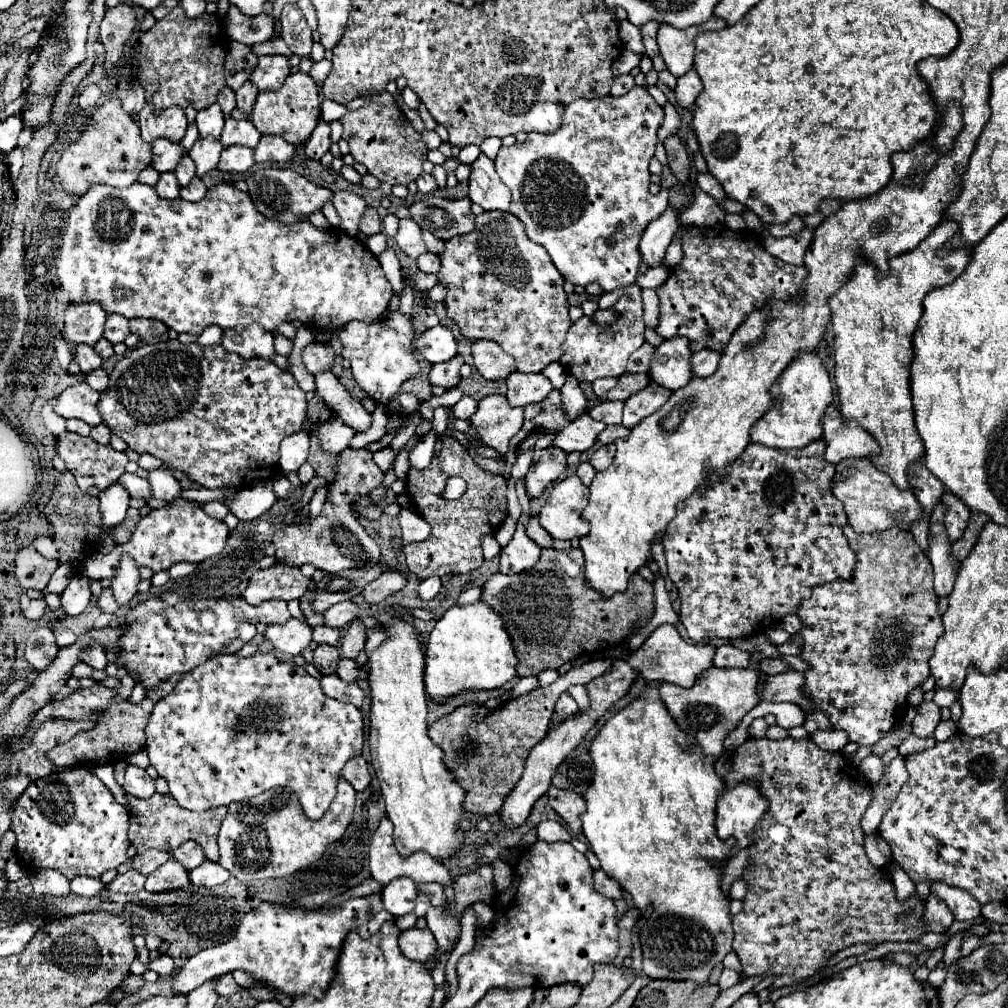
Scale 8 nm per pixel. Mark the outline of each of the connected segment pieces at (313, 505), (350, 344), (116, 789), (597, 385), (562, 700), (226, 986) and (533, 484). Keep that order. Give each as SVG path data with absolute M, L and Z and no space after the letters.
M323 486L318 488L309 502L309 513L308 519L313 519L318 516L322 510L322 506L325 504L327 499L328 487Z
M383 311L375 323L347 323L337 331L341 341L341 357L351 363L355 381L363 391L367 391L375 401L387 403L403 381L415 377L421 369L415 357L415 329L411 319L401 311Z
M101 765L97 766L94 770L95 774L99 779L109 788L113 793L115 800L127 807L127 800L125 797L125 790L122 790L122 787L115 781L114 778L114 768L113 765Z
M607 377L607 379L597 379L597 381L593 381L593 391L599 395L599 397L603 397L613 385L617 383L617 377Z
M563 693L555 705L555 715L561 717L561 715L569 715L569 713L577 713L579 707L575 703L575 699L569 695L569 693Z
M225 973L225 975L219 977L217 991L219 991L219 995L233 995L233 993L239 991L239 985L235 983L235 979L233 979L231 973Z
M557 447L535 451L533 467L527 473L527 491L531 497L541 497L547 485L557 481L567 469L567 453Z

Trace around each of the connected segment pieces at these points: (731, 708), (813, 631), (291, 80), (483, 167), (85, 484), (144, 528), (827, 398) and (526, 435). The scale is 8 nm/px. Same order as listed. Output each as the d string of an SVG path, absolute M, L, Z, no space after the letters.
M709 667L707 671L703 671L703 675L699 675L699 679L691 689L683 689L671 683L661 683L659 697L665 703L671 717L675 719L675 723L679 725L679 729L695 737L695 741L703 749L703 755L711 755L719 759L725 753L723 747L725 737L739 725L745 713L759 703L757 671L751 667L747 669Z
M847 525L845 537L857 555L853 577L815 587L811 597L799 605L797 617L803 627L795 635L803 639L799 657L809 665L809 669L803 671L803 695L813 699L811 703L827 715L833 729L847 731L849 741L859 747L873 747L895 727L905 705L909 705L909 693L931 675L927 661L933 655L937 637L943 635L943 621L937 611L939 597L933 589L931 561L909 531L905 533L901 527L891 527L883 533L861 535Z
M291 73L279 91L265 91L257 95L251 121L261 135L279 135L293 145L301 145L309 139L313 129L319 125L321 99L315 81L305 73Z
M481 153L471 167L473 171L469 177L469 199L487 211L509 211L511 193L507 191L507 185L499 179L495 163L485 153Z
M63 431L59 435L57 441L57 453L59 457L65 461L67 469L75 475L75 481L79 485L79 489L87 495L99 495L103 493L109 485L117 483L119 475L125 473L125 465L127 465L127 455L121 451L115 451L111 445L95 445L91 437L81 437L69 431Z
M173 499L169 507L155 509L149 515L145 515L127 543L115 545L111 553L103 555L103 579L115 577L115 571L119 571L119 559L123 553L131 555L137 567L167 571L173 563L179 563L179 561L201 563L203 559L209 559L221 553L225 547L227 535L229 535L229 527L225 525L225 521L217 521L209 517L203 509L199 509L197 505L185 499Z
M799 353L799 357L795 357L793 363L775 381L771 395L775 397L775 407L751 427L751 443L761 443L773 449L803 449L811 441L821 439L821 417L833 399L833 389L829 373L817 353Z
M553 389L547 395L547 399L527 405L525 407L525 423L509 443L509 453L505 457L507 465L511 467L513 461L517 459L517 455L529 447L533 447L539 437L543 437L547 433L557 433L563 427L567 427L569 423L571 421L565 415L565 409L561 403L561 393L557 389Z

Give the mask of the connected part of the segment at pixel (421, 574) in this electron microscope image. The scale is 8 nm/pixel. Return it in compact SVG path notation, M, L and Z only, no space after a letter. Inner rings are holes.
M441 437L441 453L437 457L433 457L431 465L427 469L409 469L407 477L405 477L405 489L407 489L407 497L411 501L411 507L431 525L431 535L425 541L419 543L411 543L405 545L403 555L405 555L405 563L407 567L423 581L431 575L443 577L445 573L471 573L473 569L481 567L483 563L483 551L481 551L481 539L487 535L495 535L495 531L499 529L499 525L503 523L503 519L507 519L507 479L503 475L497 473L489 473L483 471L473 457L469 455L469 451L455 439L455 437ZM451 477L461 477L467 483L467 491L463 493L461 499L445 499L443 491L445 491L445 483Z

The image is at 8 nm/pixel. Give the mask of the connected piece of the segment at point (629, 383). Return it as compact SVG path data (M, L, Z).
M623 373L619 377L619 383L605 395L605 399L621 399L627 401L631 395L641 391L643 387L649 385L647 375L635 375L635 373Z

